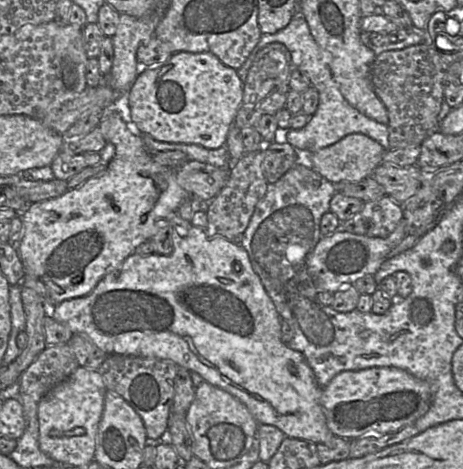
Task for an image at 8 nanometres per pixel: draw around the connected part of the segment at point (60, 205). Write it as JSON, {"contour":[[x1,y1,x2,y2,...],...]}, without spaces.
{"contour":[[107,111,98,127,107,142,116,148,106,170,59,197,32,203,19,213,23,234,16,248,24,269,21,286,34,289,43,298,48,312,65,300,89,294,107,273,120,267,139,245,150,240,159,220,177,212,180,205,191,198,178,184,175,168,157,163,145,146,142,134,128,126,117,111]]}

